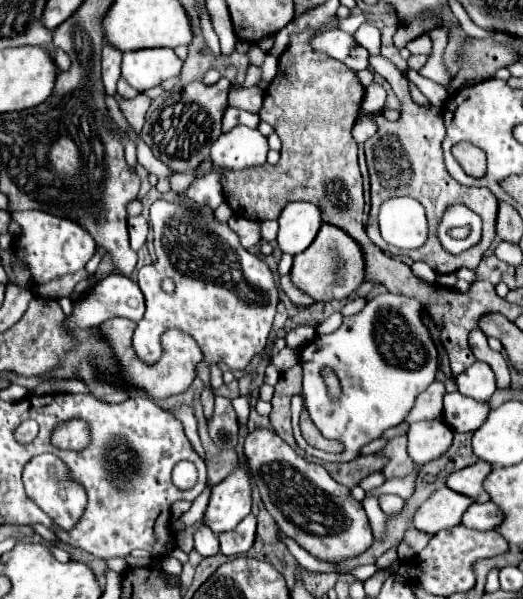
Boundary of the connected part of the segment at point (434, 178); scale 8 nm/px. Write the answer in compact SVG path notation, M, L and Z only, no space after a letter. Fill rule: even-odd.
M370 56L370 68L380 74L394 90L394 94L398 94L400 106L402 106L402 116L396 122L386 120L384 116L376 116L378 122L378 132L376 136L372 136L370 140L364 142L364 150L366 150L366 162L368 162L368 172L370 172L370 184L372 184L372 210L368 216L368 224L366 224L366 234L368 238L382 250L386 250L386 244L378 234L378 208L382 204L384 198L394 198L394 196L410 196L416 198L424 208L426 208L426 216L428 216L428 226L430 226L430 238L426 242L426 246L422 246L420 250L412 250L406 252L406 256L410 256L412 260L424 260L430 264L430 268L434 268L434 272L438 274L450 274L450 272L458 272L460 268L470 268L476 270L484 252L488 250L488 246L494 240L494 224L496 224L496 212L498 212L498 200L494 198L494 194L488 188L466 188L462 184L458 184L446 170L444 160L442 160L442 140L446 136L446 126L444 126L444 116L442 110L428 104L428 106L418 106L408 92L408 80L406 76L386 58L378 56ZM454 204L466 204L466 208L474 210L480 218L482 218L482 238L476 246L472 246L470 250L454 256L450 252L446 252L436 236L436 228L440 224L440 218L444 214L444 210L448 206Z

